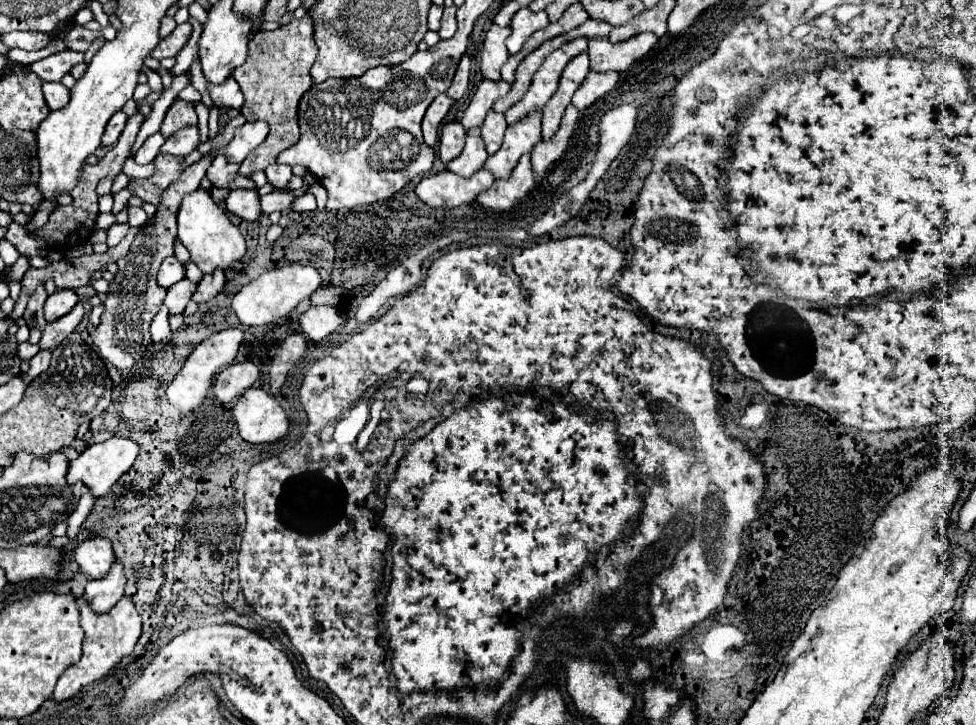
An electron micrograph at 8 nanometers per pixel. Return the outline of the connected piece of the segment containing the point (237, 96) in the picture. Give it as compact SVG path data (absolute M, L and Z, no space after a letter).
M227 77L227 81L221 85L207 83L207 91L217 107L233 107L233 109L243 107L243 93L233 77Z

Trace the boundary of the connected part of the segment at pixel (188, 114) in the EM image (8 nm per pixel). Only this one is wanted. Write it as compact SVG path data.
M177 99L177 101L169 107L169 111L167 111L167 115L165 115L165 121L163 121L163 125L161 125L161 135L163 135L163 137L169 137L169 135L173 135L177 129L187 127L187 125L197 125L195 103Z

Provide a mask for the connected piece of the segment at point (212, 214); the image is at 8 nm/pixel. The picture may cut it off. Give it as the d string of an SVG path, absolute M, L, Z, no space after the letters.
M197 189L187 193L177 211L177 237L191 253L191 259L203 273L211 273L215 267L229 269L235 261L241 261L245 255L245 239L237 225L231 223L227 213L211 199L211 193Z

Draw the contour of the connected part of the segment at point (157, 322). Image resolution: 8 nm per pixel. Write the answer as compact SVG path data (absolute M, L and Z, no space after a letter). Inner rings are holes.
M161 305L159 309L161 309L161 311L157 311L157 313L155 313L153 323L151 323L151 337L153 337L153 341L155 341L155 343L163 341L163 339L171 333L171 329L169 329L169 321L167 321L169 311L167 311L167 307L165 307L165 305Z

